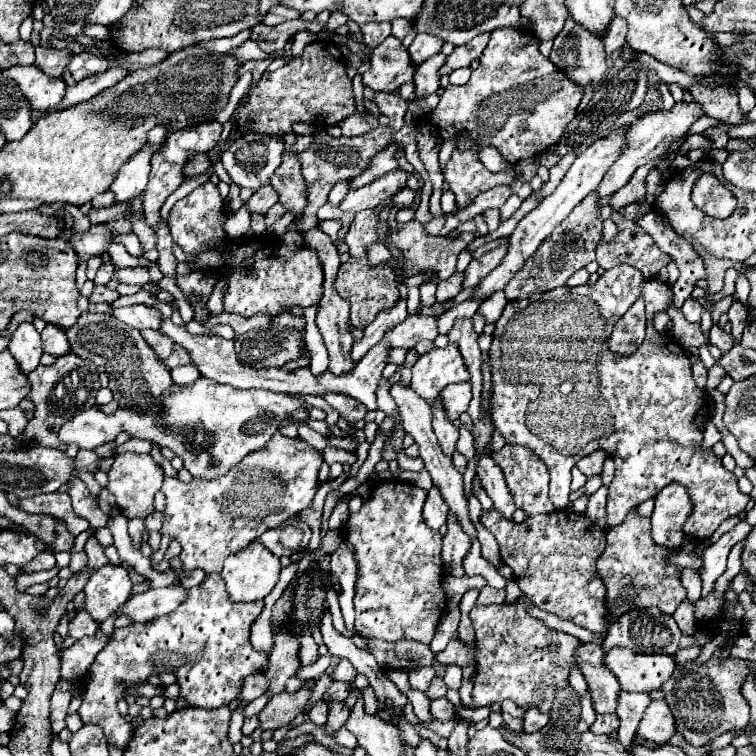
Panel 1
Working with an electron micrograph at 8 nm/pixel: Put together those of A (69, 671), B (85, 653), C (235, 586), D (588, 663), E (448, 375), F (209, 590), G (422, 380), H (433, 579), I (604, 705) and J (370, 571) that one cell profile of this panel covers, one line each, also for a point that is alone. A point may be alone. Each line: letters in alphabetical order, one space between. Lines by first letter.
A B
C
D I
E G
F
H J

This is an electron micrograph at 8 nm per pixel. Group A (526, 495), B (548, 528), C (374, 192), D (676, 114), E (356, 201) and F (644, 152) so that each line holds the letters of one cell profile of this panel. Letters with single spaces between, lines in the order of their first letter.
A
B
C E
D F

